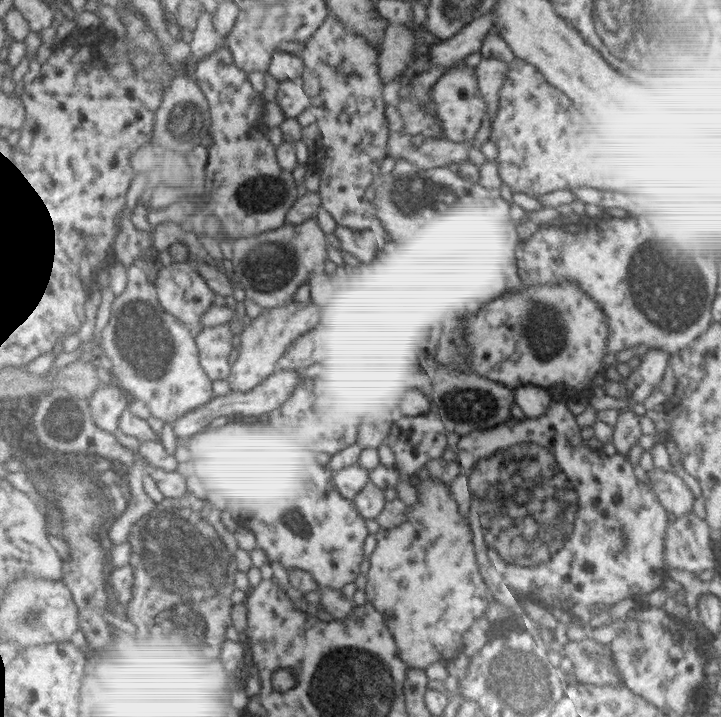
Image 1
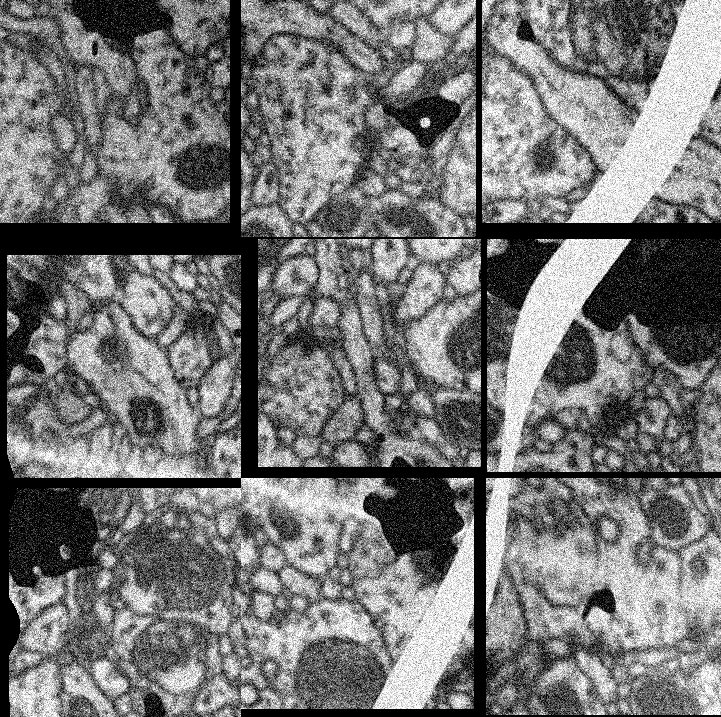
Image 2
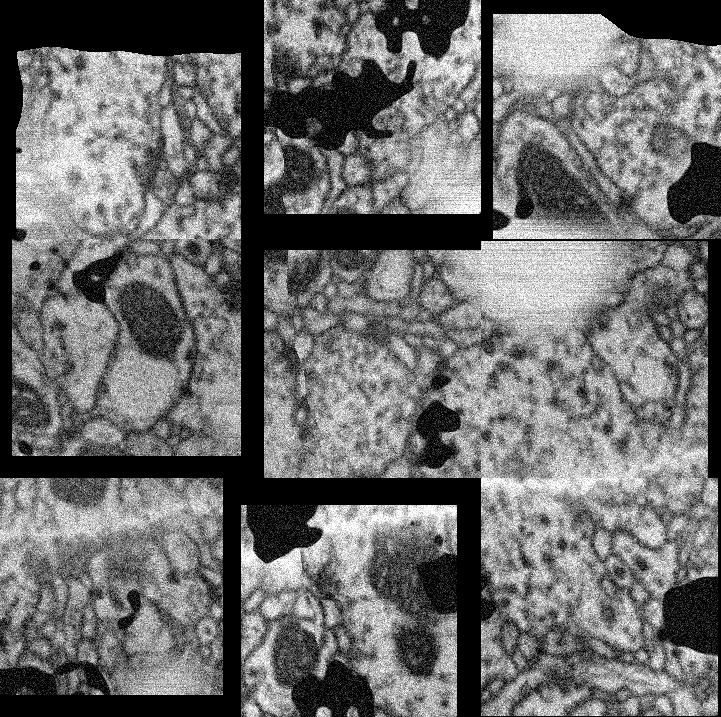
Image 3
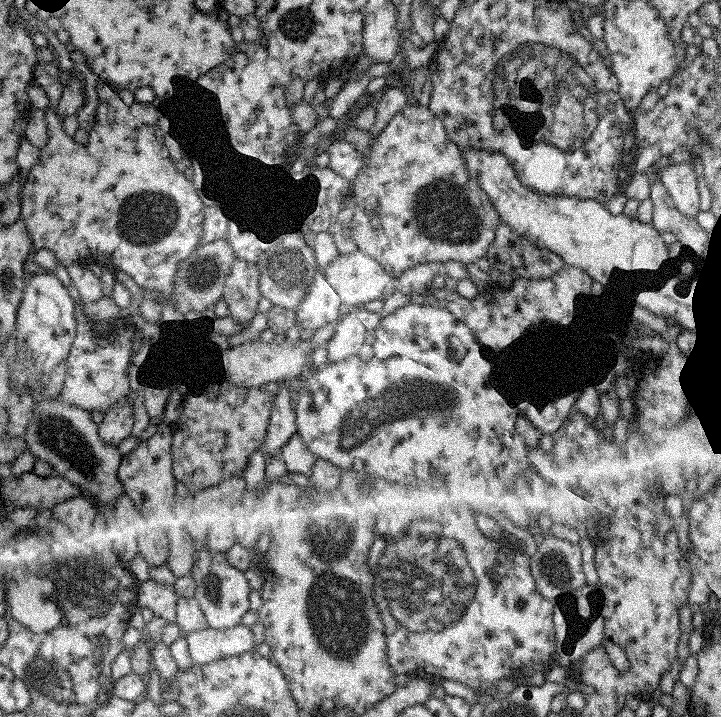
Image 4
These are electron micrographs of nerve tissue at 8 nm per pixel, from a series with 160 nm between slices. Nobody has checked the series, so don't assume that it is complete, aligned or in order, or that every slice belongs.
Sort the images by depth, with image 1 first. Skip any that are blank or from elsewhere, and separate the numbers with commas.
1, 2, 4, 3

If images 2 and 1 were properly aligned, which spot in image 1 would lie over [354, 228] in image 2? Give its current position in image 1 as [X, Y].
[393, 208]

